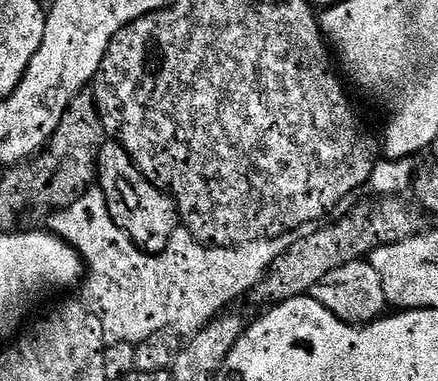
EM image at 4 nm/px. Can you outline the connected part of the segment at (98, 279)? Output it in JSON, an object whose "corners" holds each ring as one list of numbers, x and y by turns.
{"corners":[[90,186,81,193,80,196,75,200,70,200,64,208,52,213,47,220,48,231,52,232,53,235,61,237,62,240,66,240,69,245,76,248,77,253,80,254,83,261,84,276,83,285,85,284,85,292,88,303,91,305,94,312,97,313,97,317,103,322,103,330,105,331,106,341,115,343,131,343,133,345,138,344,140,340,146,340,151,338,151,334,155,334,159,330,164,328,172,328,181,334,192,334,197,332,208,324,214,316,226,311,230,307,229,304,236,296,241,296,250,293,253,288,256,287,258,281,264,276,266,269,272,266,275,258,282,256,284,252,289,248,289,240,280,240,278,236,272,237,267,240,257,240,253,244,242,244,235,248,214,248,208,244,200,244,193,235,190,234,184,226,178,227,175,234,171,234,169,239,169,245,156,254,150,254,148,252,142,252,136,244,133,243,133,239,128,236,123,229,119,226,115,226,115,222,111,218,111,214,107,210,107,198,103,194,103,190,96,186]]}

